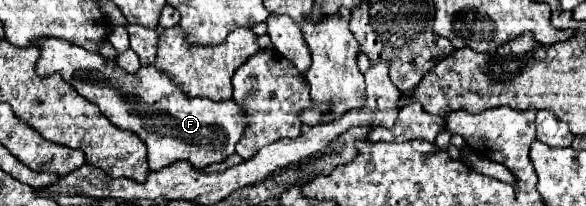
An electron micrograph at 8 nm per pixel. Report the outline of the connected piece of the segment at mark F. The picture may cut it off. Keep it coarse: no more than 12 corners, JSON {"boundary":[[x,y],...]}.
{"boundary":[[48,38],[38,74],[60,72],[112,124],[144,138],[150,170],[234,154],[248,114],[188,98],[154,64]]}

